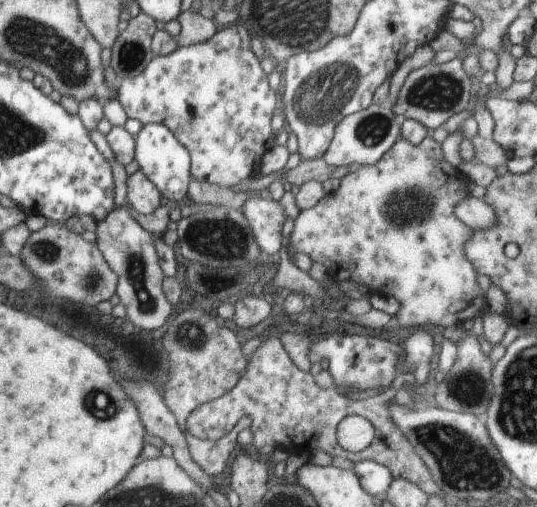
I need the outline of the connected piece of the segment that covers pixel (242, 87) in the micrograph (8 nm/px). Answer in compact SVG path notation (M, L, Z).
M240 22L217 33L203 43L180 47L169 55L154 56L148 66L133 79L119 81L118 102L128 119L138 119L143 125L164 123L178 142L188 151L190 172L197 181L214 183L221 187L233 187L260 171L262 156L271 147L272 116L280 106L280 93L272 88L267 74L252 52L250 40L253 36Z

